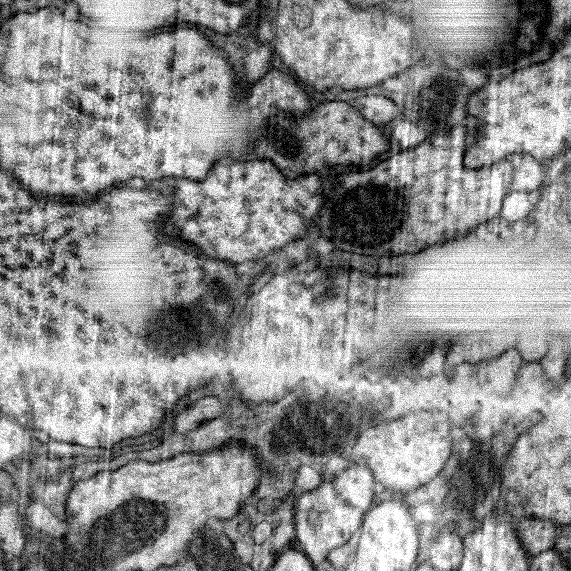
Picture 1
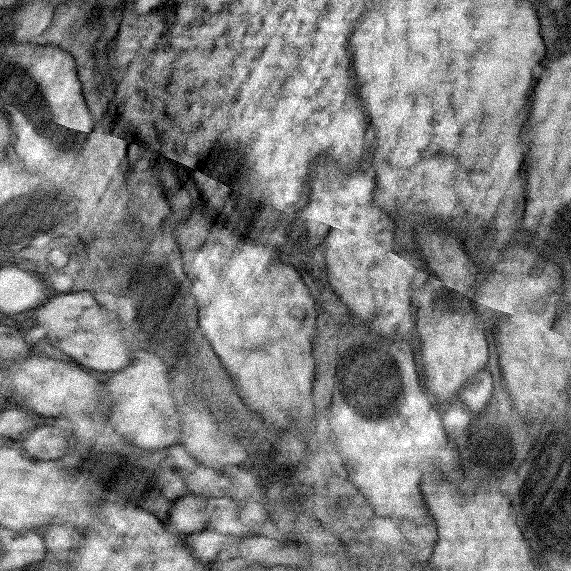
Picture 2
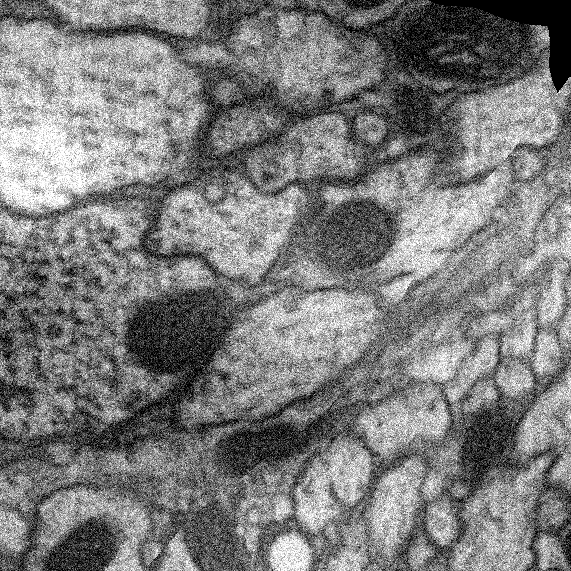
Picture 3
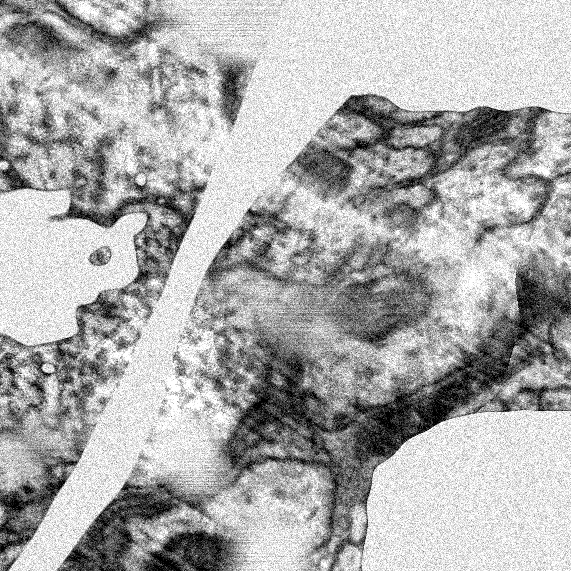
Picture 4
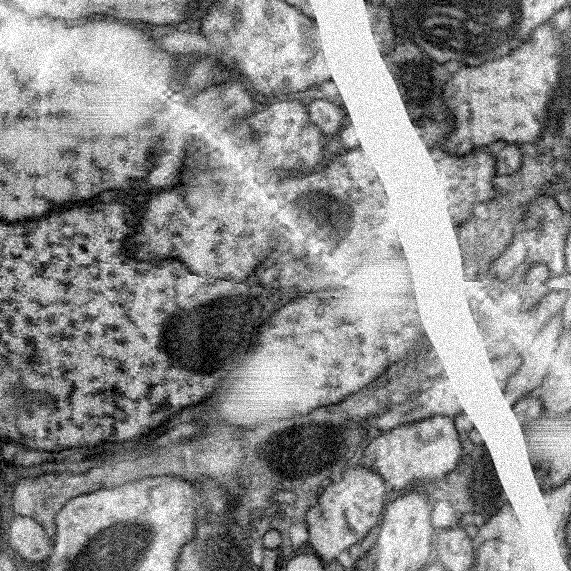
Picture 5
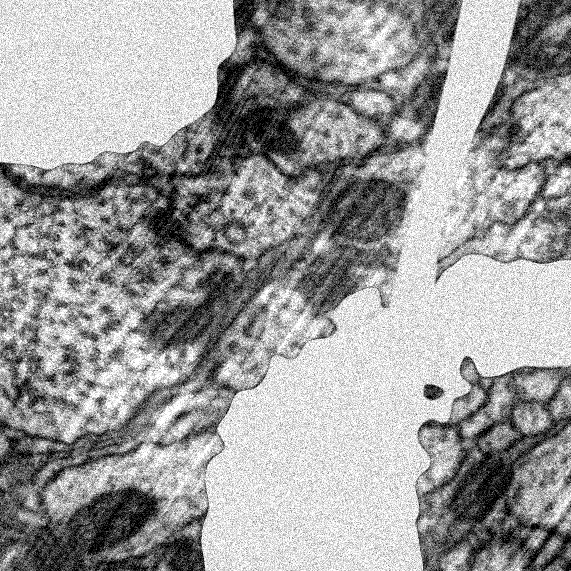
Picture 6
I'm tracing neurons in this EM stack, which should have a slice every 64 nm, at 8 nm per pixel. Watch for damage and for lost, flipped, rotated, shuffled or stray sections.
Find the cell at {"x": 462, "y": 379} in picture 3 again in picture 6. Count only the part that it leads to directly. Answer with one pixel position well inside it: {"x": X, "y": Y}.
{"x": 503, "y": 396}

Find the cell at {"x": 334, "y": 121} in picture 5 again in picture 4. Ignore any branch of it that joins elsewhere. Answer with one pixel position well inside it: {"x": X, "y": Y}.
{"x": 403, "y": 137}

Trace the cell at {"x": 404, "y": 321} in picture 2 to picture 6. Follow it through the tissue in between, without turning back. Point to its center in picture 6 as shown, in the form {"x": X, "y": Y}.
{"x": 271, "y": 207}

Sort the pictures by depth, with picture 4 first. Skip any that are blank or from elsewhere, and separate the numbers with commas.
4, 6, 1, 2, 5, 3

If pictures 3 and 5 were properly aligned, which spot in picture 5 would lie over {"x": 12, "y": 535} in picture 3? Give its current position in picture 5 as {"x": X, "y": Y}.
{"x": 29, "y": 544}

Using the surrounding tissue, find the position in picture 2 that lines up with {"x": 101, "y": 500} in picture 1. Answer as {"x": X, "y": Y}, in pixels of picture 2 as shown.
{"x": 52, "y": 84}

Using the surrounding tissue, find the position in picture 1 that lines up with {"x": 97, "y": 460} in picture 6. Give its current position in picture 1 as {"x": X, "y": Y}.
{"x": 130, "y": 466}

